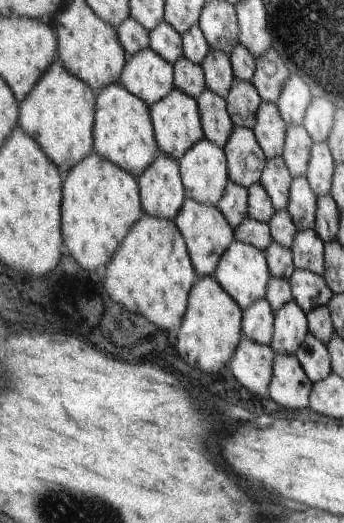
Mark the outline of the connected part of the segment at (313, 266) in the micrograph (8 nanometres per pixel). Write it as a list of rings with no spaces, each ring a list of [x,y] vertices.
[[[297,230],[290,248],[294,268],[322,276],[326,265],[323,243],[314,230]]]

